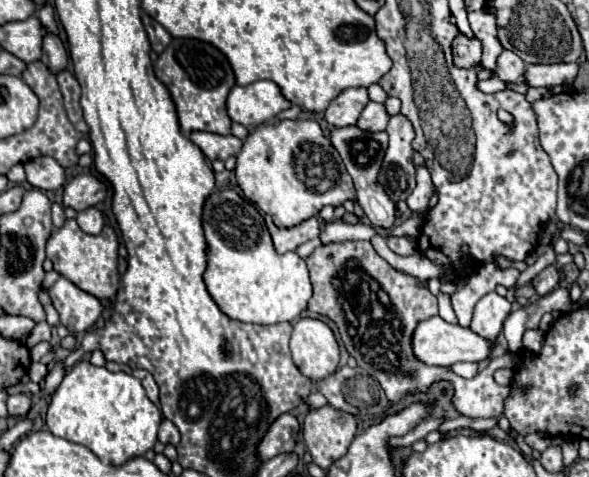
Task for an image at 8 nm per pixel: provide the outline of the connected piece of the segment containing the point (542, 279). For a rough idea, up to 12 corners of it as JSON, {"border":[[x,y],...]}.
{"border":[[554,264],[546,266],[532,282],[540,296],[560,282]]}

